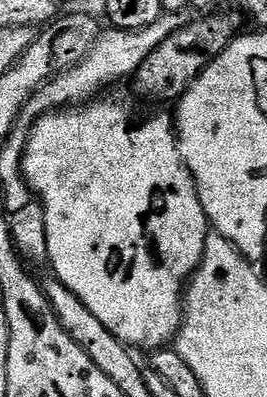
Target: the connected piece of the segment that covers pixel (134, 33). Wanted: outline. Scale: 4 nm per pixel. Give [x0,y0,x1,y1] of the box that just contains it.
[29,19,173,115]

